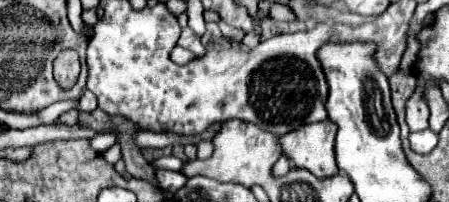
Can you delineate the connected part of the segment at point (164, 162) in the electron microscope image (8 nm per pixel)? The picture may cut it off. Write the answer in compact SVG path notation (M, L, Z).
M170 155L170 157L160 157L160 159L154 159L152 161L152 167L158 171L158 169L174 169L174 171L180 171L184 165L184 161L180 161L178 157Z

